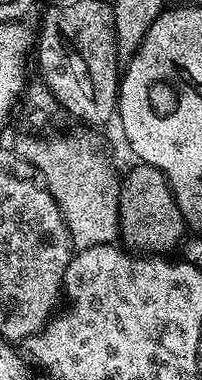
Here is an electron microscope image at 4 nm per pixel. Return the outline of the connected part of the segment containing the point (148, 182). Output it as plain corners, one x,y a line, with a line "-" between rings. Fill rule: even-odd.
137,162
135,166
129,169
128,176
123,176
120,184
119,238
124,238
123,246
133,252
147,253
152,257
167,256
172,253
168,251
176,246
177,250
185,238
184,218
164,174
142,162

